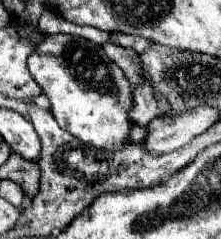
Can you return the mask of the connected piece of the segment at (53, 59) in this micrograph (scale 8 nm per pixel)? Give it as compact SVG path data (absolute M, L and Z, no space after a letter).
M47 35L37 51L29 55L29 71L49 97L51 113L61 129L103 151L115 151L129 143L133 87L123 69L105 55L103 47L73 35Z

